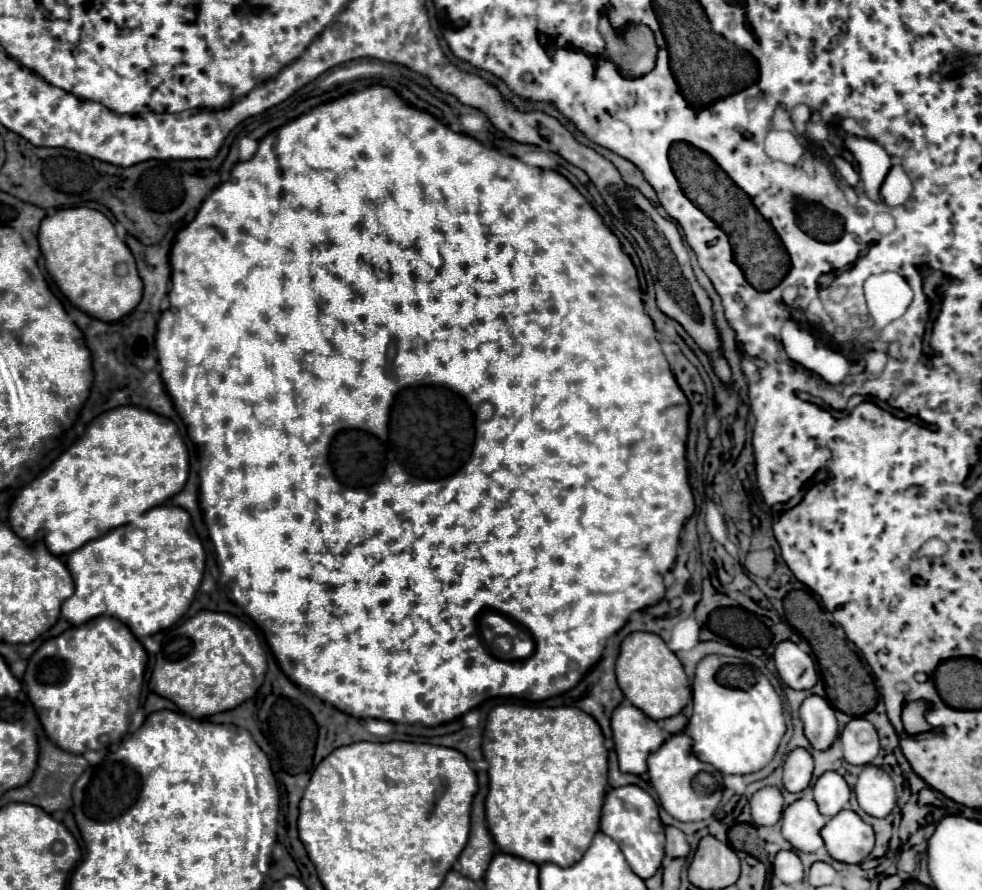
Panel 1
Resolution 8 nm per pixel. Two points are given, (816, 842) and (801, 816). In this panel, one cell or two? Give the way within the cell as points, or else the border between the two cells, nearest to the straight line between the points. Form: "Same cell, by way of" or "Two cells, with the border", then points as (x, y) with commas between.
Same cell, by way of (809, 828)

